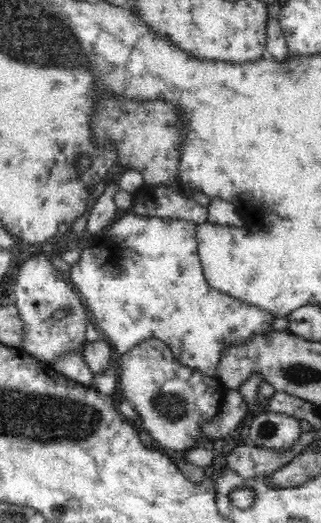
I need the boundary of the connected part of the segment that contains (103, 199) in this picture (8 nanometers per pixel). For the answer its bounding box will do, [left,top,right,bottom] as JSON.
[86,183,119,238]

